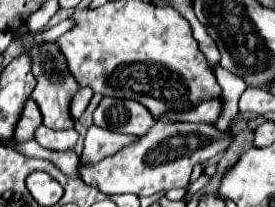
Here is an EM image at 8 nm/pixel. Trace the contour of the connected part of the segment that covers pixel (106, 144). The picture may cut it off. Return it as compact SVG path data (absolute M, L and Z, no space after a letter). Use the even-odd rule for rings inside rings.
M91 126L85 136L85 148L81 154L81 162L97 162L105 156L113 156L113 152L119 152L127 144L133 144L137 136L125 136L125 134L113 134L107 130L101 130L97 126Z

